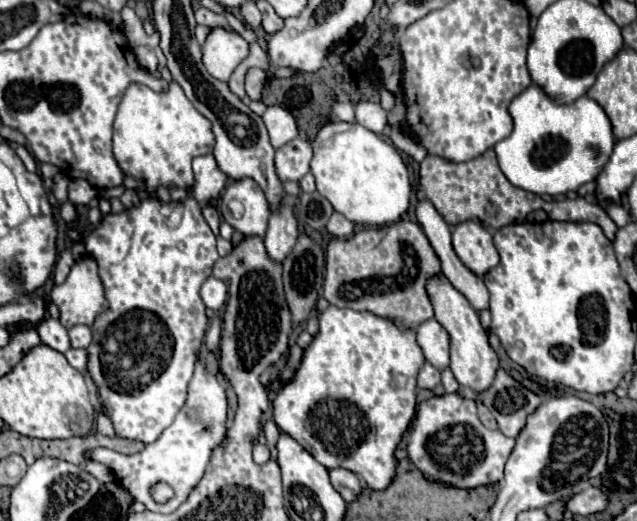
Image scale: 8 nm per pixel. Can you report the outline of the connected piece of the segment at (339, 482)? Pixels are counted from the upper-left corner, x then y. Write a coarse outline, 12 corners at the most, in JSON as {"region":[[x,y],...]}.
{"region":[[330,470],[332,486],[350,504],[364,486],[354,472]]}

